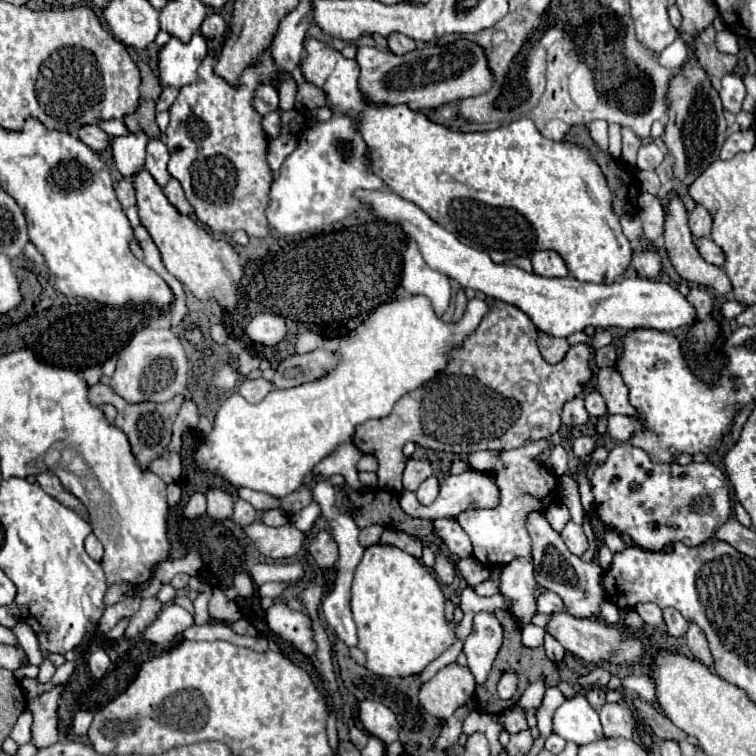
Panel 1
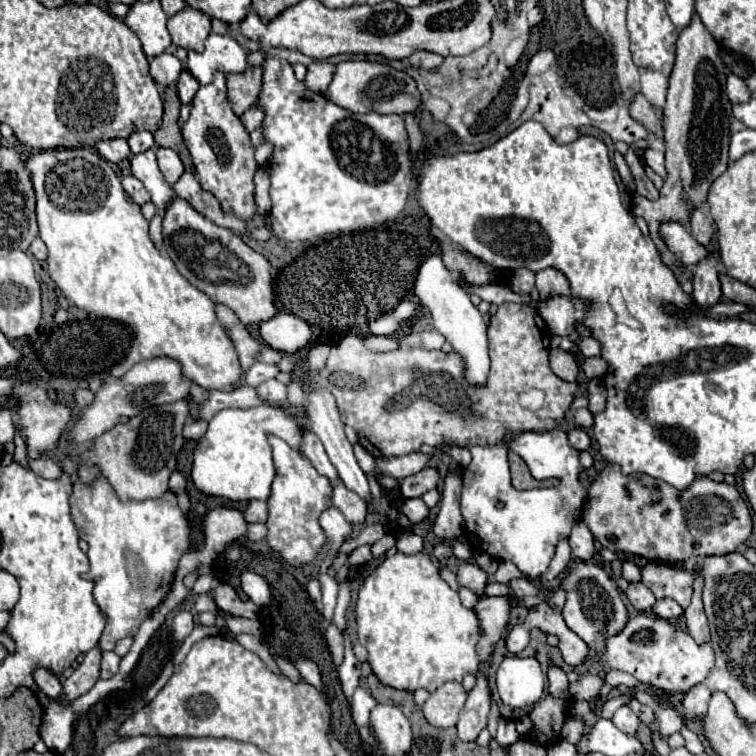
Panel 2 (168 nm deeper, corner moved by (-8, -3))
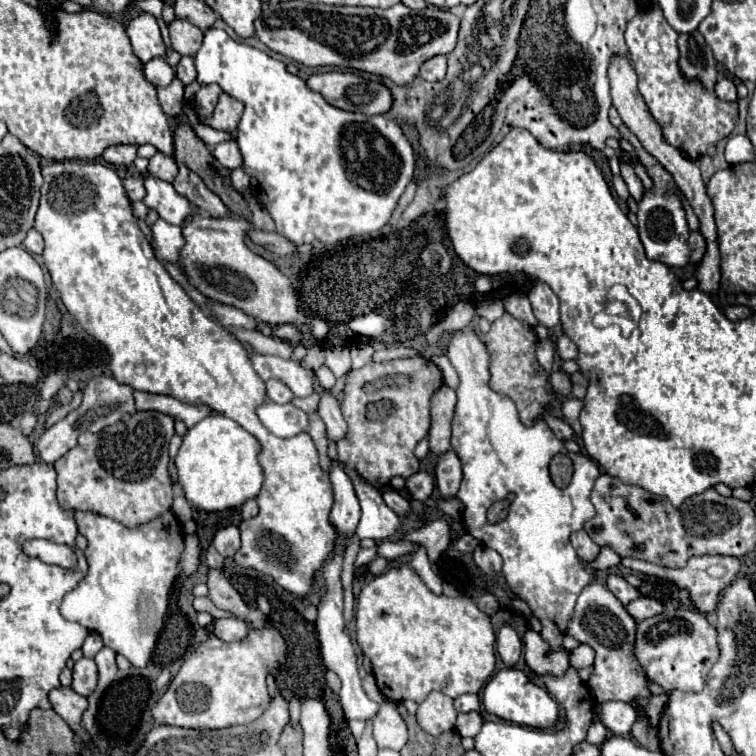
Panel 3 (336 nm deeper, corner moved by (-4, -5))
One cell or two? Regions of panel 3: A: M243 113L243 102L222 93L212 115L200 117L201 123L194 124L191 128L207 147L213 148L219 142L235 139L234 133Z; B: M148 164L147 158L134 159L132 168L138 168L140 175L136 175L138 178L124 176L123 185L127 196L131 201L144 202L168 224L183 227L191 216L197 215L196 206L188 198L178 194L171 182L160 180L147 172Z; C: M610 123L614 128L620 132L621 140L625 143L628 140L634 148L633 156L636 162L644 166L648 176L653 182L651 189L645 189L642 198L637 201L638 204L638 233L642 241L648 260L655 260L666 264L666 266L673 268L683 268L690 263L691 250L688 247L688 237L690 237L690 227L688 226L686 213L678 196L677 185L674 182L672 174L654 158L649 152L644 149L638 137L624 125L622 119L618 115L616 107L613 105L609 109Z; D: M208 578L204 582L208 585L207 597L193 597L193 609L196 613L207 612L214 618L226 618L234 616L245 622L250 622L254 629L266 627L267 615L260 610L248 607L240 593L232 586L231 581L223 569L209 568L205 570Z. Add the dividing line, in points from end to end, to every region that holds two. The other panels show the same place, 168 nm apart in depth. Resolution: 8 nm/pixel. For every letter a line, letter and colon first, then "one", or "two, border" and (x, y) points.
A: two, border (200, 123), (217, 129), (233, 134)
B: two, border (139, 175), (142, 177), (145, 188), (142, 200)
C: one
D: two, border (206, 597), (216, 606), (233, 614)

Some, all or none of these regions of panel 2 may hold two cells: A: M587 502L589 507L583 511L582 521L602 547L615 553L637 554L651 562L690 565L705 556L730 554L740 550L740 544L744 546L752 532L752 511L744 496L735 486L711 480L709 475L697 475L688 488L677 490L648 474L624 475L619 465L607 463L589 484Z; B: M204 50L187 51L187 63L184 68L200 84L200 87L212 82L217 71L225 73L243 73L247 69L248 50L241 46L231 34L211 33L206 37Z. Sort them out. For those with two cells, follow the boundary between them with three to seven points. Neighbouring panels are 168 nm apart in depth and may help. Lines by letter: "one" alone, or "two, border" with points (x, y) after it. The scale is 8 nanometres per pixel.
A: one
B: one

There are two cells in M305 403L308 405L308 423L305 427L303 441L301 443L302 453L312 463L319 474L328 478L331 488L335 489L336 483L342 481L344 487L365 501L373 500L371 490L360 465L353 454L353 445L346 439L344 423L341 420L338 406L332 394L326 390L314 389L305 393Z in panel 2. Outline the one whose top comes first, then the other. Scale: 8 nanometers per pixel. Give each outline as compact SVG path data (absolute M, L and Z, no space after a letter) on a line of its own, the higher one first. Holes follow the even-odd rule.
M314 389L305 393L305 403L308 405L308 423L309 428L316 434L316 437L322 442L330 462L336 467L339 474L339 481L342 481L344 487L352 492L356 492L358 496L365 501L373 500L371 490L365 476L365 472L360 469L360 465L353 454L353 445L346 439L344 433L344 423L341 420L338 406L332 394L326 390Z
M309 425L305 427L301 449L304 457L308 458L315 470L328 478L331 488L335 489L336 483L339 482L339 474L336 471L336 467L330 462L322 442L312 432Z

